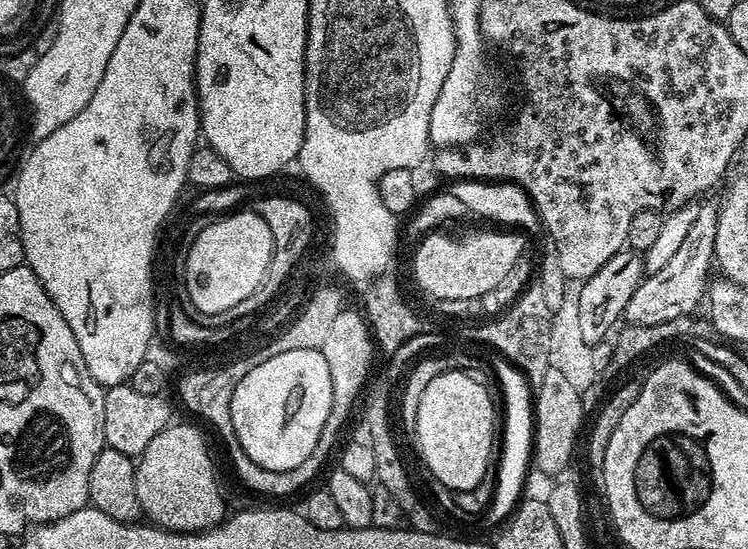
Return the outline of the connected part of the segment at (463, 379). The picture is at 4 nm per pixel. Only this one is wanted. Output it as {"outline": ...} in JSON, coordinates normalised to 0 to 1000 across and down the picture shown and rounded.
{"outline":[[[611,674],[586,683],[575,703],[564,716],[564,729],[559,738],[557,769],[553,785],[556,809],[561,814],[561,831],[572,851],[572,860],[590,882],[604,896],[622,896],[639,878],[644,878],[644,863],[650,856],[650,842],[659,836],[658,792],[666,787],[666,743],[658,738],[658,721],[635,692],[635,683],[624,676]]]}

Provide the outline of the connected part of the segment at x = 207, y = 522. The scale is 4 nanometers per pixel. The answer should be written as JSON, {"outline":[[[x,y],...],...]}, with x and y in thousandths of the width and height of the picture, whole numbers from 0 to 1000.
{"outline":[[[231,769],[225,774],[201,812],[184,832],[182,883],[189,934],[211,962],[229,969],[273,969],[301,945],[299,911],[294,905],[294,882],[289,876],[289,852],[278,832],[278,809],[273,794],[257,772]]]}

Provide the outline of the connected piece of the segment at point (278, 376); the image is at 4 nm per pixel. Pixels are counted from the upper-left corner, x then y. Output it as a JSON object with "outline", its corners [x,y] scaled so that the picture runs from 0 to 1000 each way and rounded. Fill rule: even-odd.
{"outline":[[[425,634],[382,638],[381,643],[344,663],[334,674],[334,681],[324,689],[324,696],[318,696],[307,725],[307,769],[313,769],[313,791],[324,820],[329,820],[334,842],[345,842],[345,849],[356,856],[393,856],[393,849],[409,842],[420,812],[425,812],[430,776],[436,776],[436,761],[444,749],[447,738],[441,667],[436,667],[436,652]]]}

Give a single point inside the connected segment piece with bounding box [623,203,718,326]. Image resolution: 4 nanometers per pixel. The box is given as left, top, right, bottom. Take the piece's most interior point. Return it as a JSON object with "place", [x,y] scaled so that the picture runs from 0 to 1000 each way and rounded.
{"place":[902,530]}

